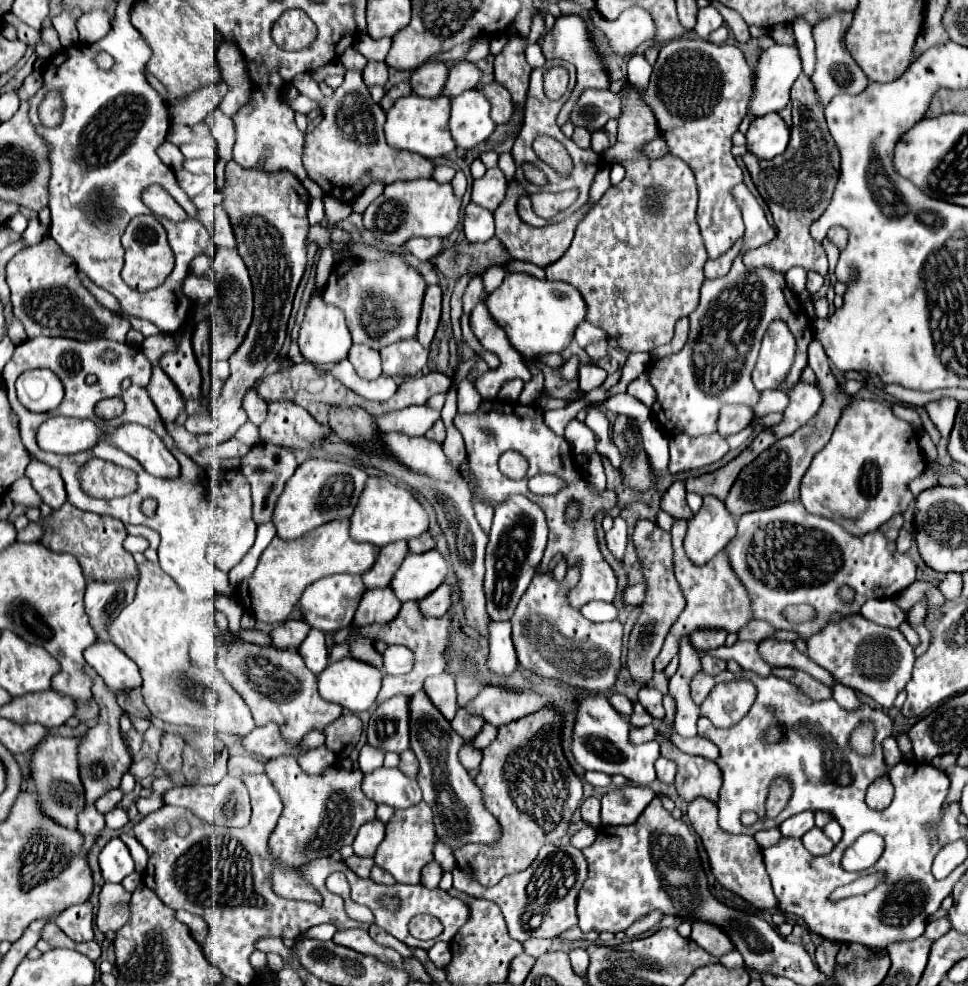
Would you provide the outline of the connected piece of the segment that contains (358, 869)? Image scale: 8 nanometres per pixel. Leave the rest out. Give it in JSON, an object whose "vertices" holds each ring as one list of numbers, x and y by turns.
{"vertices":[[352,855,352,857,346,859,346,865,348,865,356,875,368,877,368,875,370,875,370,869,374,867,374,861,372,861,370,857,356,857,356,855]]}

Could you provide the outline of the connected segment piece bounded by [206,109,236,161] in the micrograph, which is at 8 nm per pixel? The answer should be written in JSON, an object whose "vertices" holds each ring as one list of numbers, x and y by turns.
{"vertices":[[214,109,206,121,208,121,210,129,212,129,212,135,214,135,216,143,218,143,220,159,230,161,232,159,232,145,236,141,234,121,230,117,226,117,220,109]]}

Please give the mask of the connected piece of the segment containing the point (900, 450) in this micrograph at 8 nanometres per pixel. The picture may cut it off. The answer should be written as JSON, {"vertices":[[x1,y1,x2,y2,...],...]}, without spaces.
{"vertices":[[852,399,838,421,832,441,816,453,802,477,800,501,808,513,832,519,854,535,876,531,892,515,904,513,914,501,908,483,926,469,914,429,898,419,890,407]]}

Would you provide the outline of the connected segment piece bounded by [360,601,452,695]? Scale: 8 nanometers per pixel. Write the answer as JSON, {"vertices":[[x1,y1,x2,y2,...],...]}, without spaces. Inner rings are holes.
{"vertices":[[408,601,408,603,402,603,402,609,398,613,396,619,392,619,388,625,380,625,380,623,372,623,372,625,366,625,360,629,360,633,364,633,366,637,372,637,376,641,386,641,390,645,404,645,408,649,412,649,414,657,416,657,416,663,414,663,414,669,410,675,404,675,402,677,402,687,406,695,412,695,416,693,418,689,422,689,424,685,424,679,430,677,430,675,440,675,444,669,446,669,446,663,442,659,442,653,448,645,448,637,450,637,450,629,452,629,452,613,448,611,444,617,440,619,430,619,430,617,424,617,418,609,418,603,416,601],[396,623,396,627,394,627],[398,625,408,625,408,627,398,627]]}

